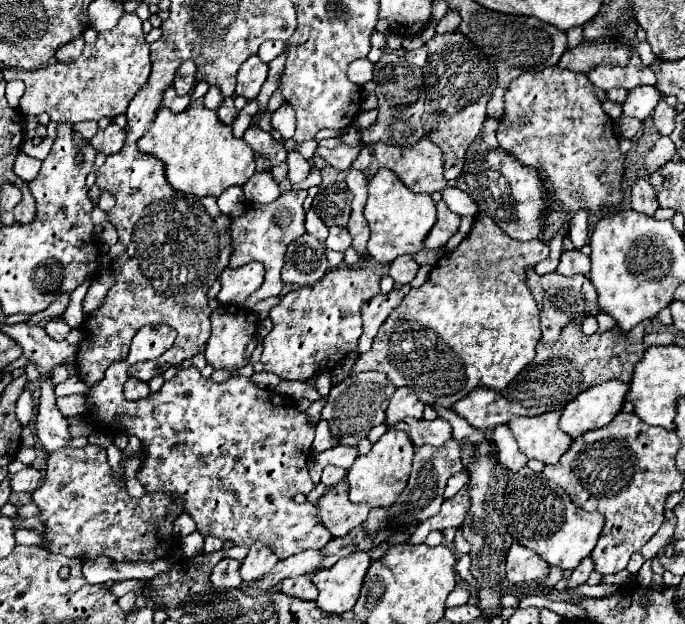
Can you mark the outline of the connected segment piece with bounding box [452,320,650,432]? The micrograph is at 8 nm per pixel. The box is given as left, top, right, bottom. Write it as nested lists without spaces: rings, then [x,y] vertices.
[[[640,322],[628,334],[624,334],[618,326],[604,334],[584,336],[578,324],[568,324],[560,340],[554,344],[540,342],[536,346],[536,358],[530,366],[526,366],[504,390],[494,392],[486,388],[476,388],[458,400],[452,410],[462,416],[470,426],[478,430],[490,430],[498,424],[508,424],[514,416],[538,416],[550,410],[562,410],[566,402],[570,402],[576,394],[586,390],[588,386],[606,382],[606,380],[632,380],[632,370],[636,362],[644,354],[644,328],[648,322]]]

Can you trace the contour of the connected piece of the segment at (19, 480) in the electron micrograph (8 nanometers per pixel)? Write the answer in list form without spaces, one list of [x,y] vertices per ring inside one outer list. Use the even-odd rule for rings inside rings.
[[[28,466],[12,476],[12,492],[34,492],[40,486],[40,478],[42,478],[40,470]]]

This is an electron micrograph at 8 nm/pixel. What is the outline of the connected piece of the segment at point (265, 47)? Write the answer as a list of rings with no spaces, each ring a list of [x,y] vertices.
[[[268,40],[268,42],[264,42],[264,44],[260,46],[258,56],[260,56],[264,62],[270,62],[270,60],[274,60],[282,50],[284,50],[284,42],[282,42],[282,40]]]

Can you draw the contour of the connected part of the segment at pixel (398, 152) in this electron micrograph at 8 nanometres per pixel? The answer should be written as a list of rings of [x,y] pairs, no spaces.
[[[422,138],[420,142],[412,144],[412,146],[406,146],[406,148],[400,148],[400,146],[386,146],[386,144],[366,144],[358,158],[354,160],[352,168],[364,172],[366,178],[372,178],[374,172],[380,168],[380,166],[386,166],[388,170],[392,170],[410,190],[414,192],[426,192],[426,194],[432,194],[436,190],[442,190],[446,186],[446,178],[444,178],[444,162],[442,162],[442,152],[440,148],[430,142],[428,138]]]

